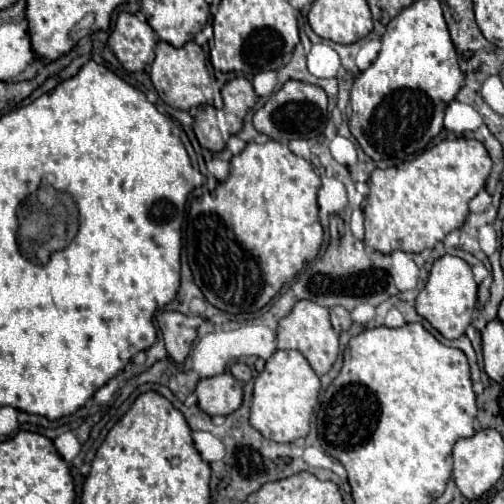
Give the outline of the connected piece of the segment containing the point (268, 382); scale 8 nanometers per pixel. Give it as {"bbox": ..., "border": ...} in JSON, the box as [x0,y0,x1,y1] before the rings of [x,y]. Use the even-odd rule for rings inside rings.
{"bbox":[250,351,320,443],"border":[[[276,351],[254,383],[254,399],[250,407],[250,425],[266,439],[290,443],[308,435],[310,417],[318,403],[320,379],[298,351]]]}

